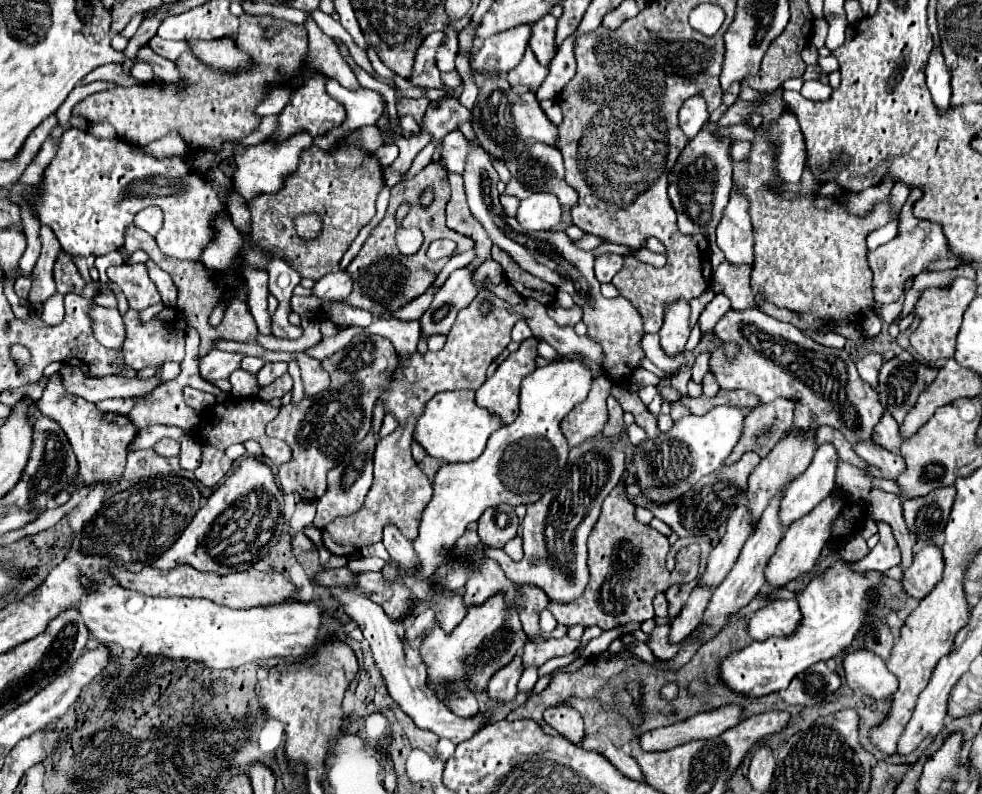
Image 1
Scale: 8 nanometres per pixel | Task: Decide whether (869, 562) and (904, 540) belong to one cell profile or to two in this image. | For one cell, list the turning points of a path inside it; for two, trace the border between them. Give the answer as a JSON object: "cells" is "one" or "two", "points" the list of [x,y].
{"cells":"two","points":[[875,522],[883,521],[889,524],[893,529],[895,538],[897,539],[897,544],[899,545],[902,554],[902,562],[900,563],[900,565]]}

